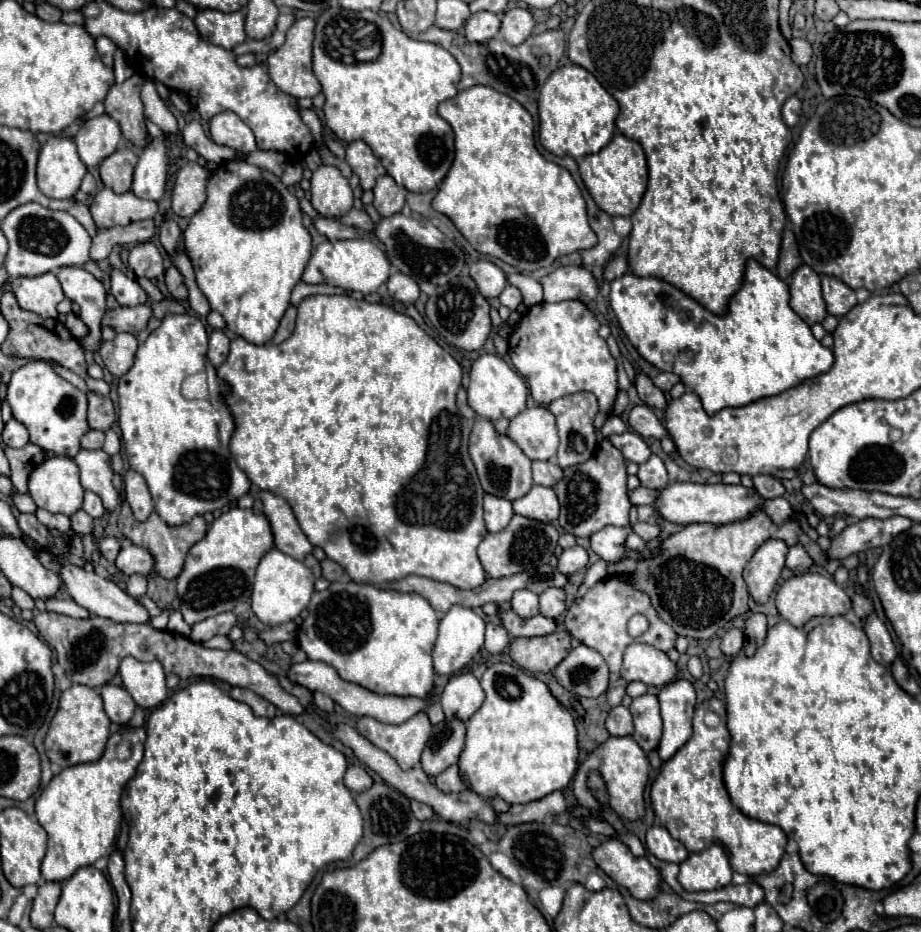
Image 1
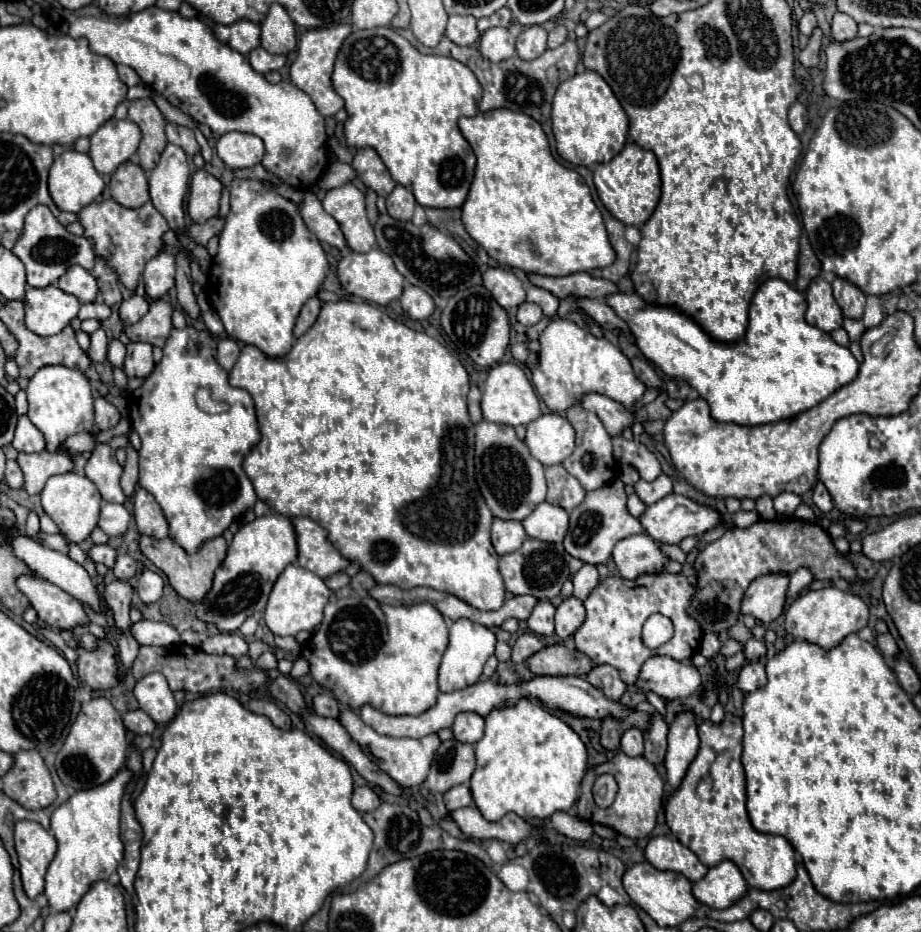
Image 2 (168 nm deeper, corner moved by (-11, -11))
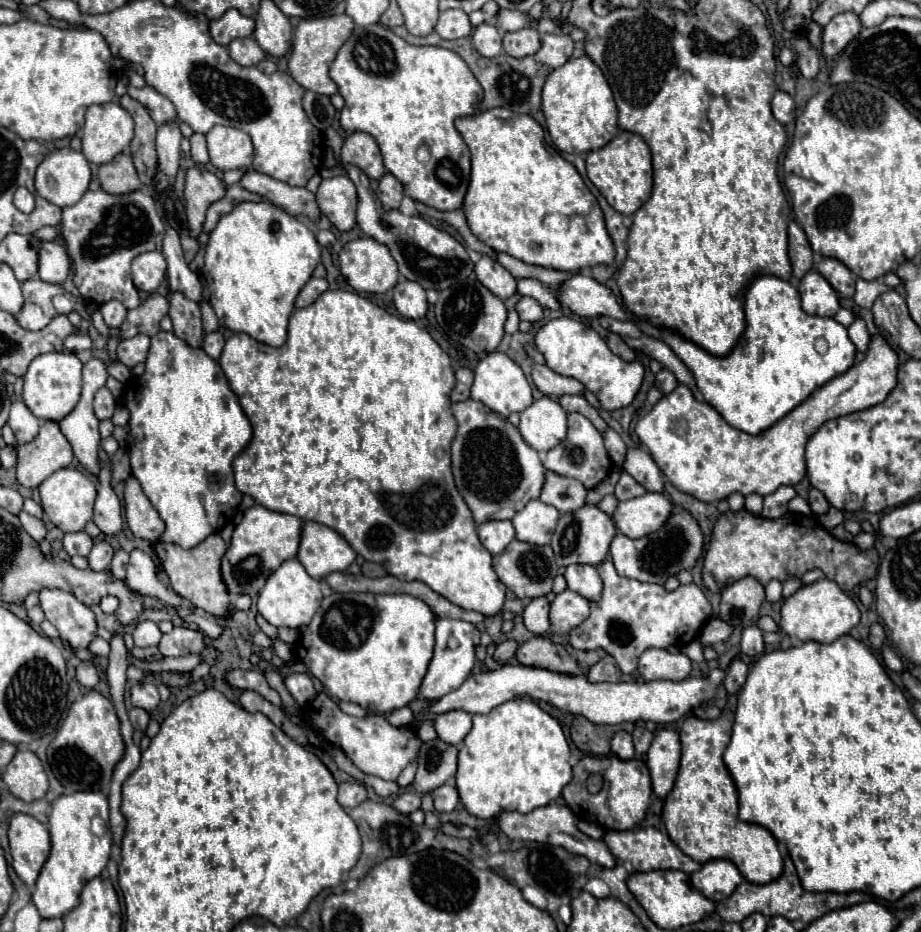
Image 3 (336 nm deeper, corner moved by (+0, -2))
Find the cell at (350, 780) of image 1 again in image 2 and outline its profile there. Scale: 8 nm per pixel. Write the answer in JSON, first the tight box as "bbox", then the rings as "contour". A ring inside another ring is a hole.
{"bbox":[351,786,381,812],"contour":[[[359,786],[359,788],[355,788],[351,802],[353,802],[353,808],[355,808],[357,812],[371,812],[371,810],[375,810],[375,808],[381,804],[379,796],[377,796],[369,786]]]}

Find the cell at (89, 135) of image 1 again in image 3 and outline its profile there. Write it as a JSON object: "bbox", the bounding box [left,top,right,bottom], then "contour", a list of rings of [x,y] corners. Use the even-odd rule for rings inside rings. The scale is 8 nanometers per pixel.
{"bbox":[82,101,134,163],"contour":[[[116,101],[92,105],[82,127],[82,153],[90,163],[110,163],[134,137],[134,121]]]}

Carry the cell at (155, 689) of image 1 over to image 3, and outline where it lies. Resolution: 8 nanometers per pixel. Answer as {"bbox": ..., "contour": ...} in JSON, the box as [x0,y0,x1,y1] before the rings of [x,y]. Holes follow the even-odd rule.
{"bbox":[130,681,160,711],"contour":[[[140,681],[134,683],[130,689],[130,701],[134,707],[140,707],[144,711],[154,711],[160,705],[160,695],[154,683]]]}

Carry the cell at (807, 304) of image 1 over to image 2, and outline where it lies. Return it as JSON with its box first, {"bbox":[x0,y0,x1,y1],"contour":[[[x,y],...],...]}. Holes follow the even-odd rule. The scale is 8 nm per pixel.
{"bbox":[805,276,843,332],"contour":[[[823,276],[815,278],[807,290],[805,320],[825,332],[833,332],[843,324],[843,312],[833,298],[831,284]]]}

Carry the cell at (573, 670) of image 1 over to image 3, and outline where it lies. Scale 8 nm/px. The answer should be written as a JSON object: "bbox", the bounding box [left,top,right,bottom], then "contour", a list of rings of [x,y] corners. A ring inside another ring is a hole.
{"bbox":[588,655,620,683],"contour":[[[608,655],[608,657],[604,657],[604,659],[600,659],[596,665],[592,665],[590,667],[590,671],[588,671],[588,681],[592,681],[592,683],[600,683],[600,681],[610,681],[610,683],[618,683],[618,679],[620,679],[620,669],[616,667],[616,661]]]}

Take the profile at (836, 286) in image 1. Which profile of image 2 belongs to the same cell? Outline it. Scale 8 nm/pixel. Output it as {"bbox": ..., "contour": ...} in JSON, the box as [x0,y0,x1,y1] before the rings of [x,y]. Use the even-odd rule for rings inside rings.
{"bbox":[833,278,867,320],"contour":[[[835,278],[833,280],[833,294],[847,318],[859,320],[863,316],[867,296],[855,284],[851,284],[845,278]]]}

